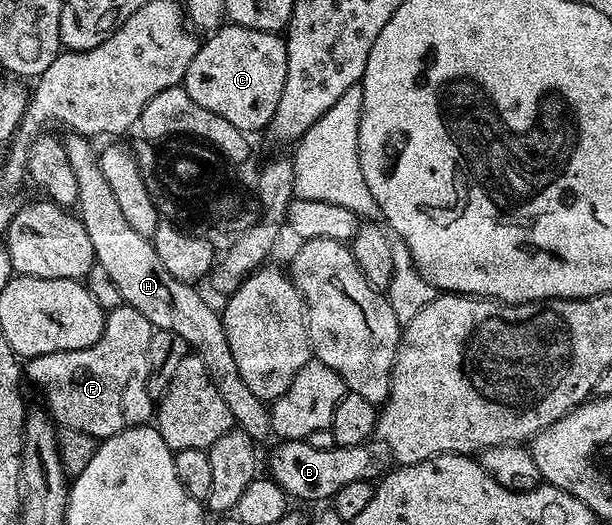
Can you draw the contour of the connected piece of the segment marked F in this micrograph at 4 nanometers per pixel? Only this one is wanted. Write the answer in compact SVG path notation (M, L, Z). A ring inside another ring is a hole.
M129 306L118 307L106 312L103 332L93 345L76 351L58 351L48 355L38 355L26 360L25 379L43 394L47 402L46 414L60 428L77 429L89 433L95 440L102 441L121 433L130 427L141 427L153 415L153 400L147 388L147 354L153 328L144 315Z

